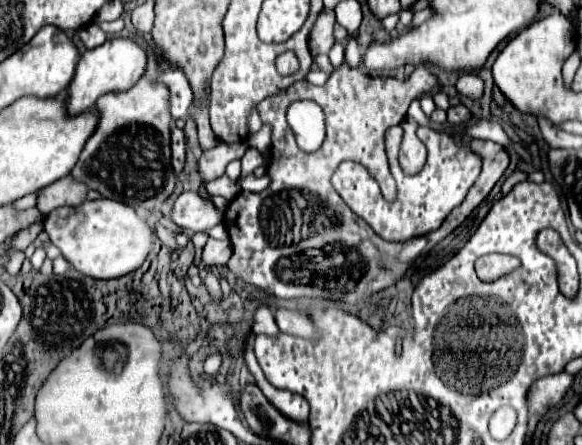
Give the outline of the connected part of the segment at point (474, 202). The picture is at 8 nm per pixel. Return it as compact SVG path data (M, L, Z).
M472 139L470 145L471 149L482 160L481 172L463 203L459 207L455 207L449 213L449 217L445 219L447 229L459 227L469 217L473 210L487 198L497 181L502 177L503 171L507 169L507 165L509 165L509 155L501 145L480 139Z

